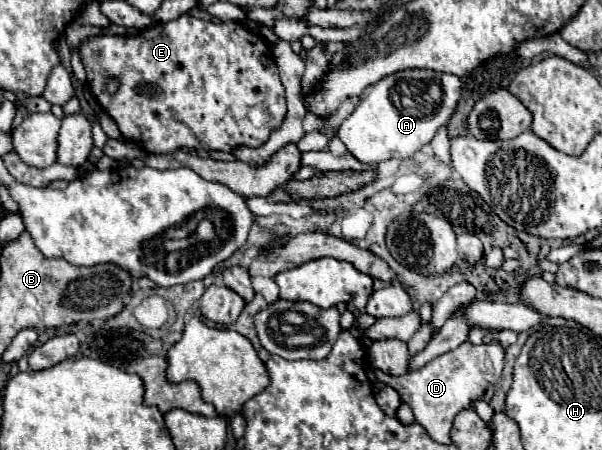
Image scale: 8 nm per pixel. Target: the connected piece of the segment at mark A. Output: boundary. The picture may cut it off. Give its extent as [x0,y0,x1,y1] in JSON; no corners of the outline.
[337,70,461,164]

